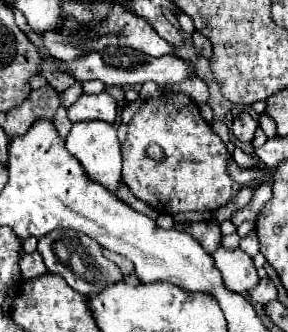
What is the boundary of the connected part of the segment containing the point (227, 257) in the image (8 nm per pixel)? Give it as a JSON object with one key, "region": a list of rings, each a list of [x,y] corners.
{"region":[[[218,247],[214,251],[214,265],[222,273],[222,281],[226,283],[226,289],[234,293],[246,293],[246,289],[252,289],[258,283],[256,267],[242,249],[224,249]]]}

